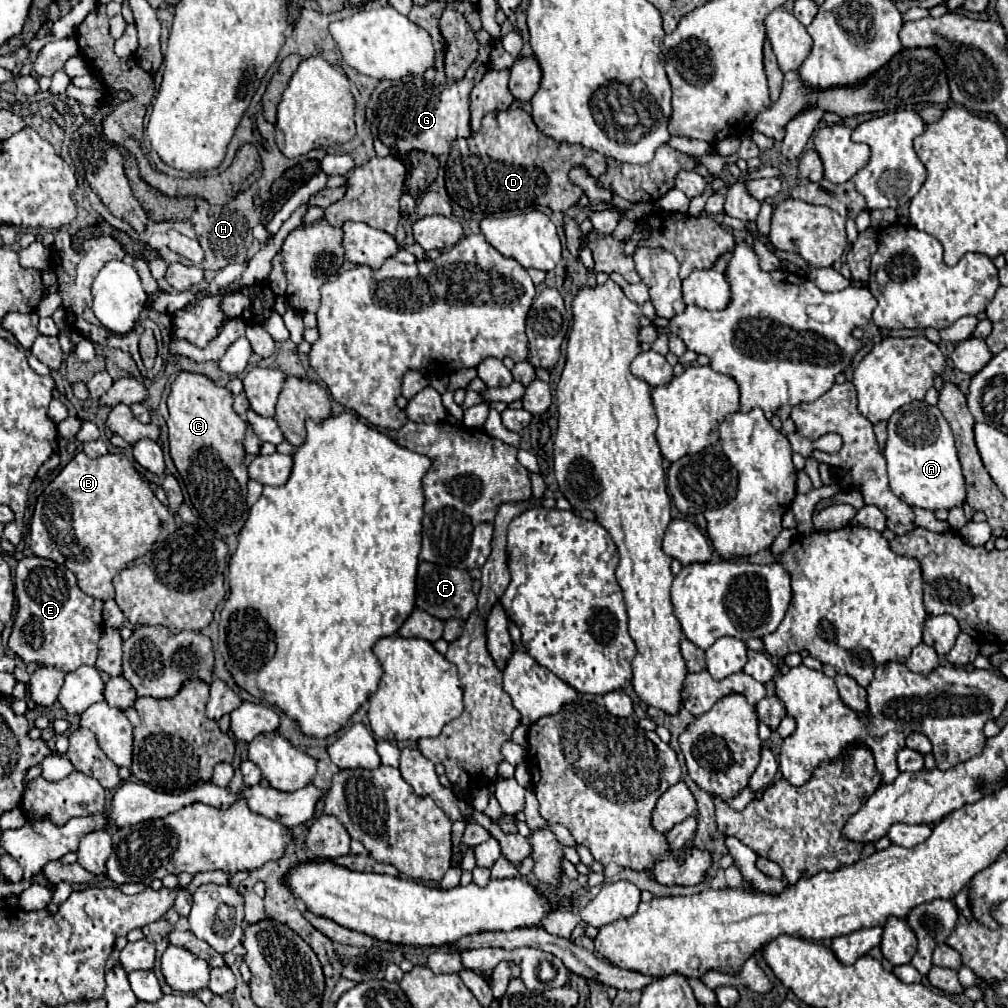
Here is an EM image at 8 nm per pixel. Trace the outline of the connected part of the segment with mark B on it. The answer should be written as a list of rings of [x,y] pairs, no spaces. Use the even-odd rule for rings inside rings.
[[[78,452],[38,496],[34,518],[30,524],[28,546],[36,556],[64,564],[68,570],[76,574],[82,592],[106,602],[114,598],[112,578],[124,566],[132,564],[136,558],[146,554],[146,550],[150,550],[154,542],[164,540],[174,530],[176,530],[174,514],[168,510],[168,506],[164,506],[156,498],[146,478],[136,470],[136,466],[124,454],[108,452],[92,460],[84,452]]]

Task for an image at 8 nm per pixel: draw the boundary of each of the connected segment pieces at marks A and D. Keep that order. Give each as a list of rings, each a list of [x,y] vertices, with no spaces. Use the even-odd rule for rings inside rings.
[[[920,400],[898,408],[888,420],[884,456],[888,462],[890,488],[906,504],[926,510],[950,510],[966,502],[966,480],[954,446],[954,436],[938,406],[928,406]]]
[[[510,106],[504,112],[486,114],[480,132],[454,140],[446,164],[446,190],[462,208],[484,216],[522,214],[538,206],[566,212],[582,196],[582,190],[568,180],[568,170],[574,164],[584,164],[594,176],[606,172],[602,154],[578,144],[556,144],[538,130],[528,112],[520,106]]]

